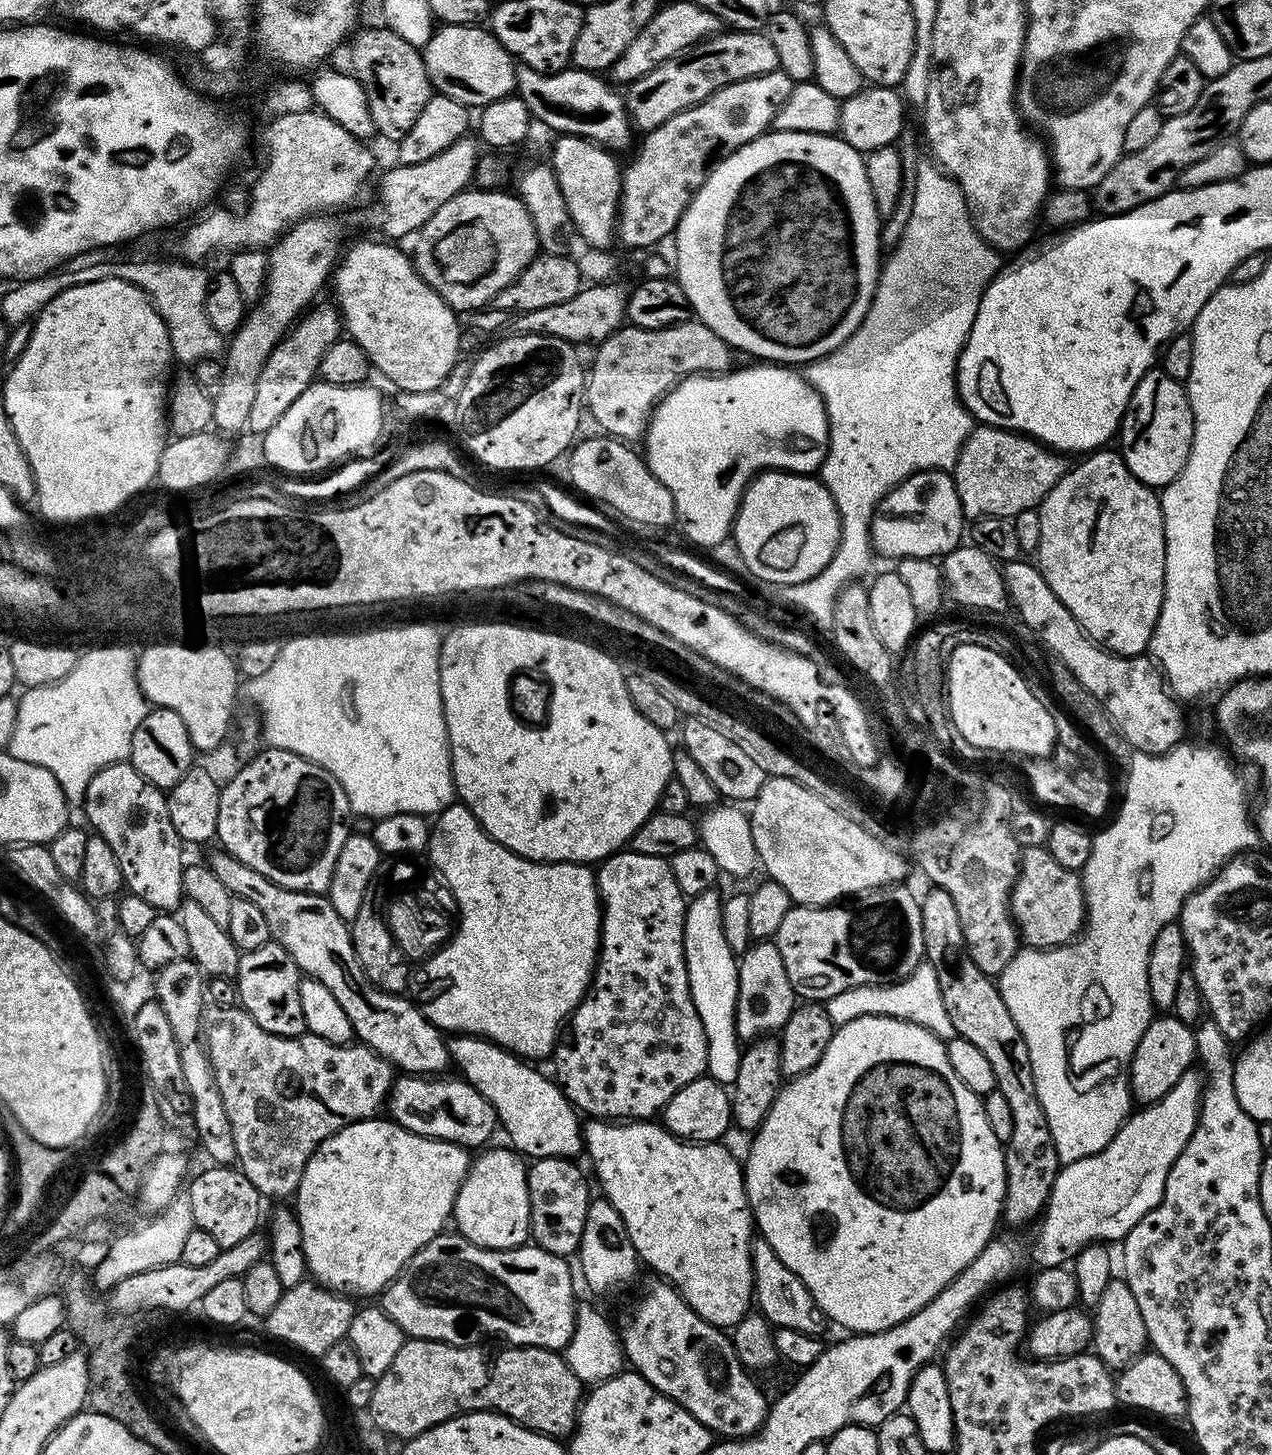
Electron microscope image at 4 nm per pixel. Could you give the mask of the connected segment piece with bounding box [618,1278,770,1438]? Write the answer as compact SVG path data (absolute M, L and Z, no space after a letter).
M660 1278L653 1281L653 1284L645 1286L644 1293L633 1302L632 1309L621 1318L620 1324L618 1320L619 1347L625 1361L663 1396L669 1396L694 1414L694 1418L698 1418L698 1422L706 1425L717 1437L747 1438L756 1435L768 1417L770 1400L764 1397L763 1390L752 1381L755 1379L748 1369L742 1366L732 1345L732 1336L725 1329L715 1328L702 1319L671 1284Z

